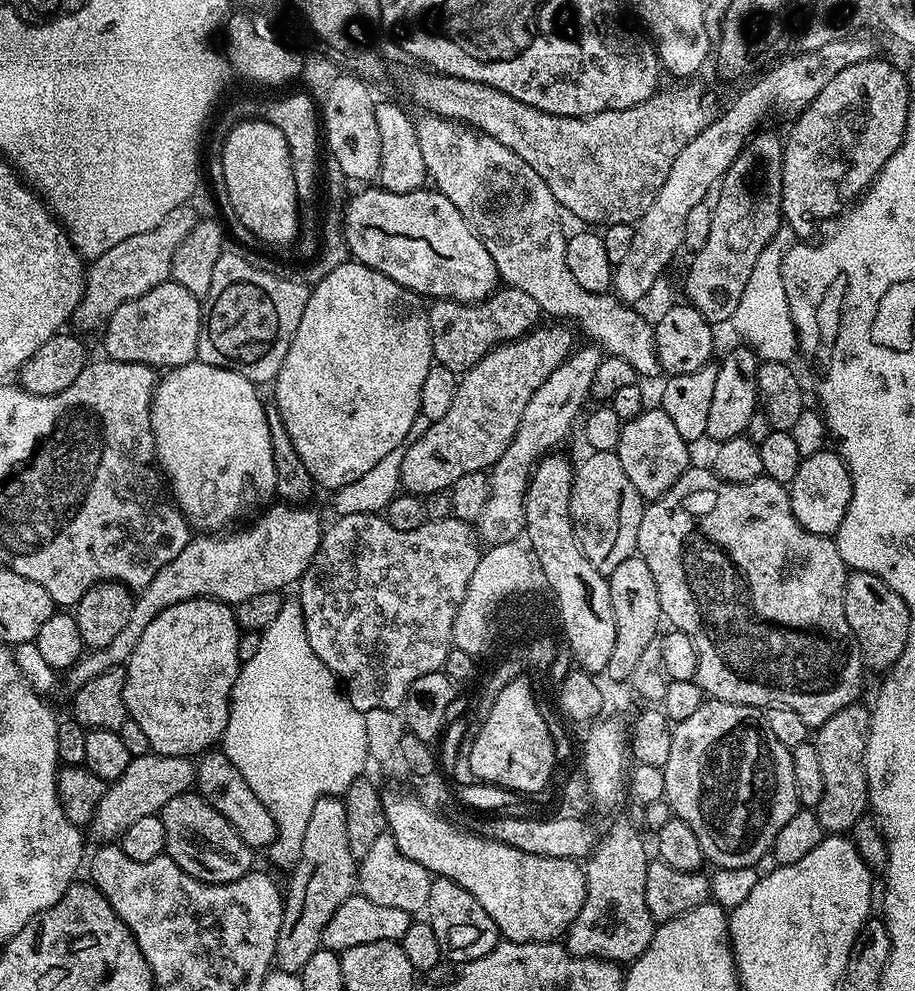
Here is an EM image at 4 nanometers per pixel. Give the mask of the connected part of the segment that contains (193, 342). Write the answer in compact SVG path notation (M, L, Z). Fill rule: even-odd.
M165 282L158 291L148 292L114 310L103 329L104 348L108 351L105 353L115 354L122 362L150 365L155 365L160 356L159 367L164 370L174 369L179 364L190 364L197 359L201 315L201 297L190 294L186 286Z

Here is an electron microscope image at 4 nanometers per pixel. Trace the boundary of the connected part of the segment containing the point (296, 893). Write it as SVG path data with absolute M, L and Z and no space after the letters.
M323 796L314 802L314 814L310 814L310 823L306 826L306 838L302 842L302 858L291 869L292 881L286 884L284 896L284 917L276 943L275 967L281 972L300 973L321 948L322 930L326 930L326 922L350 898L358 888L358 862L350 854L350 838L346 834L346 806L339 796Z

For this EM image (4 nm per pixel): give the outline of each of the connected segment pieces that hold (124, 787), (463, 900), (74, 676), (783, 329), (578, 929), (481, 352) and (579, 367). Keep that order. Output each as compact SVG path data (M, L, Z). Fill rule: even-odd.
M155 754L133 756L130 766L126 766L126 774L122 774L122 778L111 781L105 787L102 802L98 802L92 815L90 831L97 836L97 841L115 841L123 836L126 830L130 830L130 826L134 826L134 822L147 816L157 815L162 810L162 806L166 806L166 802L170 802L170 798L180 796L183 792L193 791L195 782L196 764L187 756L158 756Z
M433 879L426 919L430 926L434 926L434 935L438 937L441 953L447 959L449 956L450 959L457 960L457 965L460 966L490 954L490 950L494 950L502 940L494 918L490 918L490 914L486 914L486 910L482 910L481 904L475 900L474 894L462 890L458 882Z
M272 502L256 518L253 524L245 528L236 526L215 534L193 535L186 550L182 550L174 562L166 562L150 586L139 589L132 602L130 622L122 626L114 642L105 648L89 651L81 656L73 668L67 669L66 676L72 686L90 682L90 678L98 678L98 674L111 668L127 665L134 646L138 646L138 638L142 638L142 630L146 630L146 626L150 626L150 622L154 622L162 610L178 602L206 598L234 606L242 602L242 598L280 592L299 582L320 545L322 523L319 514L312 506Z
M787 226L776 231L776 236L758 254L758 262L754 262L754 270L750 274L750 282L746 282L746 290L742 294L742 302L738 302L738 310L734 310L730 327L741 336L743 343L756 353L761 361L782 362L795 361L798 356L798 337L792 321L790 302L786 298L786 286L782 280L782 262L791 250L794 235Z
M620 818L597 841L584 868L586 902L582 902L578 918L574 918L566 933L566 947L573 956L631 962L650 946L657 925L650 914L650 906L646 906L646 872L650 848L644 845L642 837L640 830L632 829L627 819Z
M507 286L497 287L486 299L475 304L460 304L456 300L436 300L427 309L432 354L435 363L444 364L450 371L463 374L472 368L487 352L494 351L507 340L520 336L537 327L542 316L538 303L525 291Z
M577 347L560 363L558 370L534 390L510 446L506 446L506 452L488 472L488 497L482 506L482 514L474 522L475 531L485 545L510 544L519 537L516 535L524 532L524 499L532 472L542 456L559 449L556 447L567 438L576 415L585 411L584 403L592 396L594 374L598 374L602 352L599 347L588 347Z

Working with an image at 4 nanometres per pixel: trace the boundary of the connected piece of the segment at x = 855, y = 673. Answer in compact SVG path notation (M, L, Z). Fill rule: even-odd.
M689 466L657 500L651 501L642 514L642 526L638 526L638 542L636 552L650 566L650 574L654 574L654 582L658 586L658 602L660 615L668 620L673 629L686 634L694 642L694 650L698 650L698 670L695 681L699 684L705 697L722 702L745 704L751 708L785 708L799 714L802 722L806 722L809 729L815 730L826 722L826 718L834 718L838 710L857 703L861 699L860 691L864 688L864 672L866 665L864 657L850 630L850 622L846 622L846 582L850 571L845 564L842 554L838 554L835 539L810 534L794 518L794 510L790 506L788 489L783 484L767 478L761 478L745 484L732 484L712 471L711 467L696 468Z

